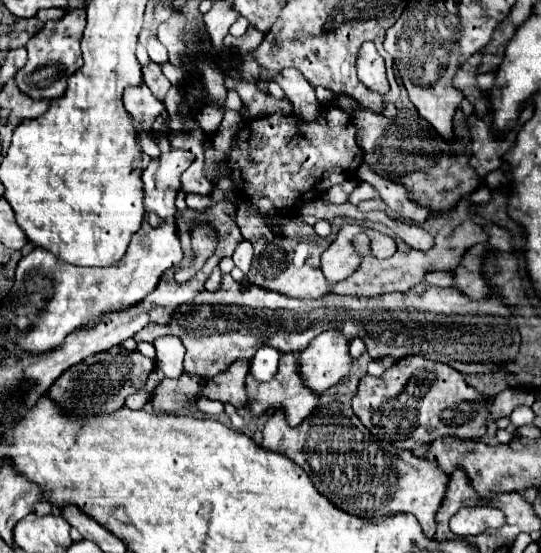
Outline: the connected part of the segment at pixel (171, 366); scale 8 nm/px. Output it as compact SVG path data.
M160 336L154 340L156 364L168 378L178 378L184 364L184 346L176 336Z

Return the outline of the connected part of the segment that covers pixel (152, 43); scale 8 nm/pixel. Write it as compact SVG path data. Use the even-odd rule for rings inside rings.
M156 38L146 42L146 50L148 50L148 56L150 56L152 62L156 62L156 64L168 62L168 52L166 52L166 48Z

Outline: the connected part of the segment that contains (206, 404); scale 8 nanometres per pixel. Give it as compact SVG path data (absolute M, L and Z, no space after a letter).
M198 398L198 408L204 412L204 414L210 414L210 416L218 416L218 414L224 414L224 404L220 404L220 402L212 402L212 400L208 400L208 398Z

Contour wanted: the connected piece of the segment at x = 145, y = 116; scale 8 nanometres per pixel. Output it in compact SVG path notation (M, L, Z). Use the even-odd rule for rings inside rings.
M146 82L142 86L128 86L124 94L124 106L134 118L134 128L146 134L152 126L152 120L164 112L164 102L156 100Z

